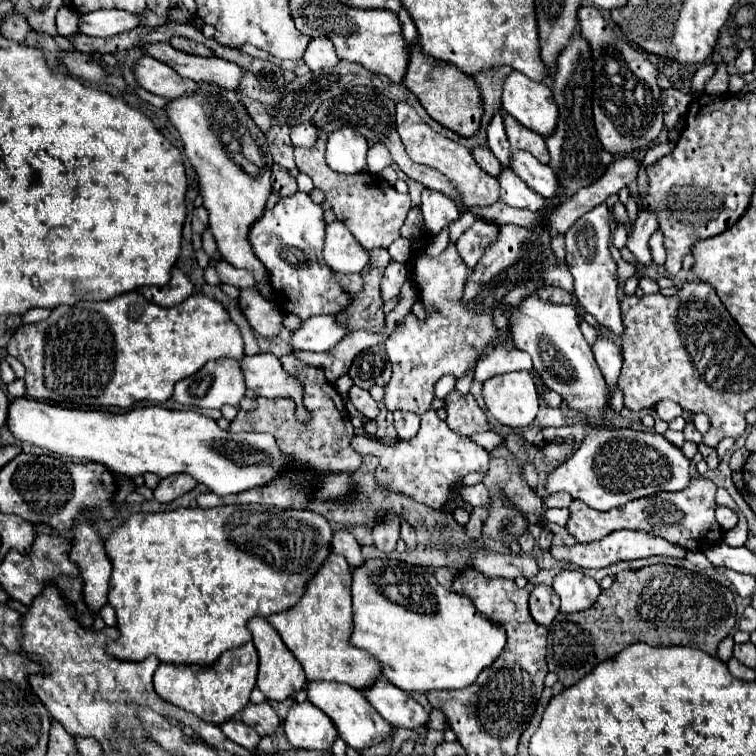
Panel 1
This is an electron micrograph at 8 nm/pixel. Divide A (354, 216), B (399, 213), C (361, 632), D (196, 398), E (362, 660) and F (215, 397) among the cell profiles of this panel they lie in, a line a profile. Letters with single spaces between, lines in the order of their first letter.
A B
C
D F
E

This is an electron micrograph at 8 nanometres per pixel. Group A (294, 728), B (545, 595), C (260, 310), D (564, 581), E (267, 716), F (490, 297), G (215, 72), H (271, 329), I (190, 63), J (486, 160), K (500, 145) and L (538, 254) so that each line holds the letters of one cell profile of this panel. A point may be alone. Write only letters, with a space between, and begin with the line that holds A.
A
B
C H
D
E
F L
G I
J
K

